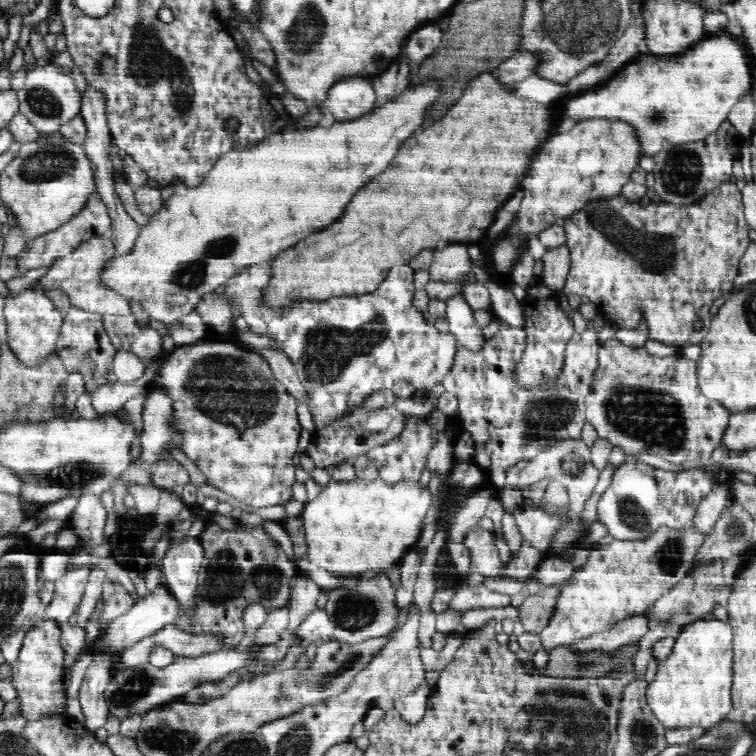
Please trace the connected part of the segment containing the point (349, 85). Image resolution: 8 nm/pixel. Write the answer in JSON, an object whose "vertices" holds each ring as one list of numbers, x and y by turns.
{"vertices":[[360,77,344,78,327,90,322,106,338,122,368,115,376,106,370,83]]}

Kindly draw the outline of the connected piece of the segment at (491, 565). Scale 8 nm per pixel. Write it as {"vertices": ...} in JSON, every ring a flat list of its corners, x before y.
{"vertices":[[477,526,466,540,466,547,472,553,471,570,484,576,498,576,500,558,494,544,495,538,490,532]]}

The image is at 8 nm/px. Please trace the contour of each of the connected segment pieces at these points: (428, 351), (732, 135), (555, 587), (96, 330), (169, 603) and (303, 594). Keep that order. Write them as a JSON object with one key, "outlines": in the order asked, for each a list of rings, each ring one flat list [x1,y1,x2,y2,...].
{"outlines":[[[272,260,247,266,240,274,229,278,220,292,229,308,236,310,244,319,248,332,258,338,266,338,274,344,274,348,289,356,308,398,306,403,312,414,312,424,317,430,322,430,350,414,373,412,366,408,368,400,380,390,391,389,397,381,406,380,416,389,431,389,436,383,442,382,452,364,453,342,456,338,451,332,443,333,435,326,430,326,422,312,413,306,414,272,409,263,396,265,389,268,382,282,371,293,323,299,300,295,290,297,284,306,272,306,268,301,268,290,271,290,276,274,275,262]],[[726,121,716,134,696,142,673,146,669,151,653,156,655,166,655,192,663,200,679,207,692,206,702,202,718,186,729,184,732,180,734,164,740,158,740,147,744,138,738,129]],[[552,584,548,588,535,586,531,595,519,606,520,622,525,631,538,634,554,618,558,598,562,597,564,584]],[[74,304,65,316,64,325,61,326,59,339,55,346,56,351,60,353,60,357,64,359,68,372,80,369,84,373,87,394,98,383,107,380,106,370,110,370,116,352,112,337,110,337,110,333,108,333,104,324,104,315,90,312]],[[159,583,156,588,148,590,144,594,144,598,139,598,126,613,117,616,108,624,104,636,100,638,100,642,96,646,96,652,116,650,122,653,125,648,132,646,135,642,151,637,158,630,164,630,170,624,176,624,176,620,180,618,179,609,178,601,171,589,165,583]],[[302,573,291,593,289,625,284,634,292,645,307,645,304,637,300,635,300,626,304,624,307,616,318,608,316,603,321,592,321,588,307,574]]]}

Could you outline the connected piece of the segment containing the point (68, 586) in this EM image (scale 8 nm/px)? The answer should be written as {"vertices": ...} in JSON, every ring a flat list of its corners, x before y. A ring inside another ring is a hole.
{"vertices":[[92,564,74,572,68,572,56,582,54,599,46,610,44,617,52,617,58,622,64,622,82,602,82,597,91,584,92,570,97,571]]}

